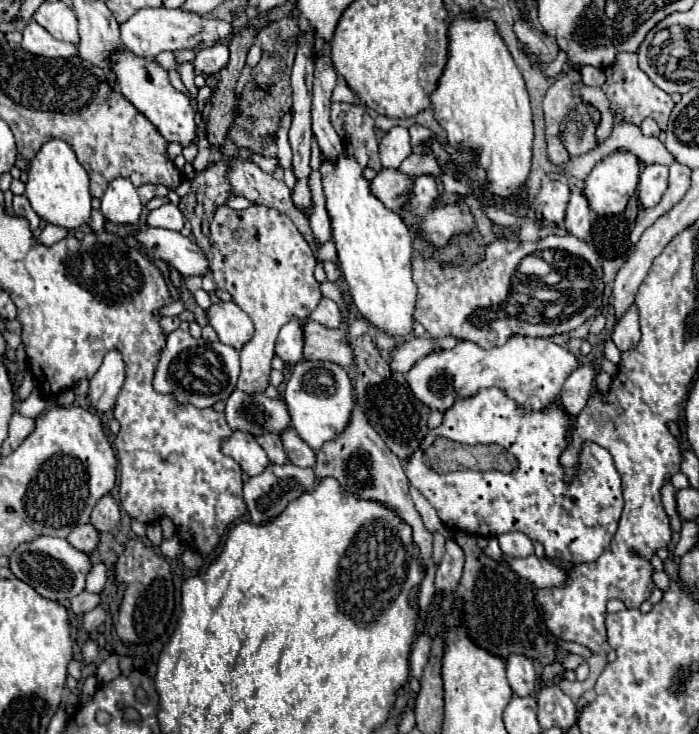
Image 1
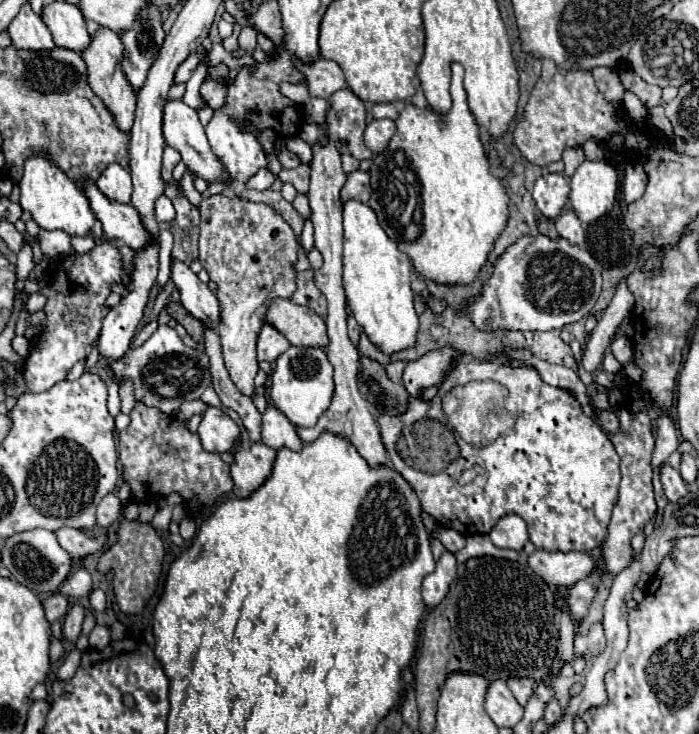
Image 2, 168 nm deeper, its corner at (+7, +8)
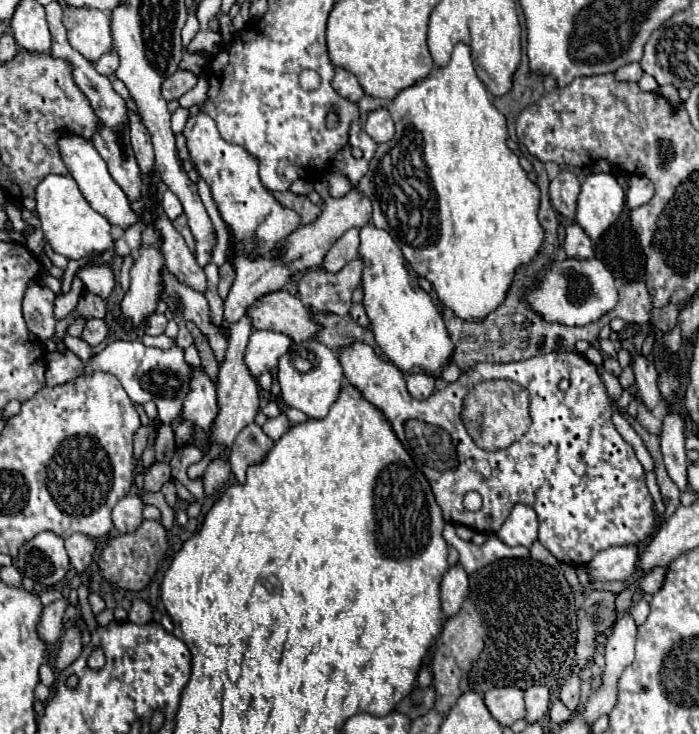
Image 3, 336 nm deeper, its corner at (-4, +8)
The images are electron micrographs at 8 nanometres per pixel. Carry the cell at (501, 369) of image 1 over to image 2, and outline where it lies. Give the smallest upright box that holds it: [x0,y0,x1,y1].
[402,347,460,397]

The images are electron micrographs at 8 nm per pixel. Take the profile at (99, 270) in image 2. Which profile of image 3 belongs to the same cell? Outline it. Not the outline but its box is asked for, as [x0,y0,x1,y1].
[45,349,85,387]

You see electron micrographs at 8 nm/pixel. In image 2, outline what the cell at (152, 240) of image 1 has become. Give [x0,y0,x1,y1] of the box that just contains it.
[82,179,150,251]

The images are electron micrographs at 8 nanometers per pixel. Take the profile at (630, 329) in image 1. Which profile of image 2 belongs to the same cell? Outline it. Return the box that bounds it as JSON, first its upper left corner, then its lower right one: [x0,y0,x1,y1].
[612,337,634,365]

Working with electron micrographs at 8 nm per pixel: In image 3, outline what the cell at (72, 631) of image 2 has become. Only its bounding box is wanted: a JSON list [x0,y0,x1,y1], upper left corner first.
[57,625,83,671]

